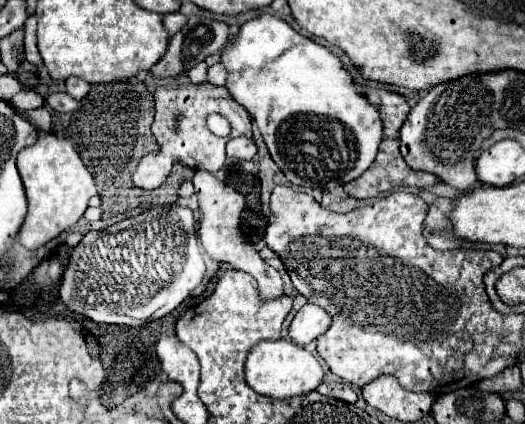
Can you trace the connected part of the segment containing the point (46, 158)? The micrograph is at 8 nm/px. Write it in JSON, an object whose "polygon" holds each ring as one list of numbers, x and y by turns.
{"polygon":[[46,133,38,137,34,145,22,149,18,153,16,167,28,197,28,213,16,239,26,249,36,251,62,231,70,229,82,217,88,207,88,199,96,195,96,187,90,171,84,167,70,139,58,137,56,133]]}

